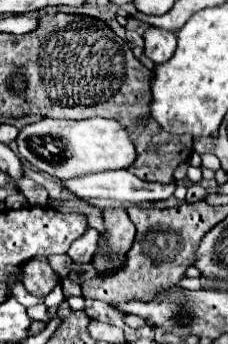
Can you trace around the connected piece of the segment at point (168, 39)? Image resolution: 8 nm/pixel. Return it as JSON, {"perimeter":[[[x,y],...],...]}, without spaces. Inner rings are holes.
{"perimeter":[[[148,27],[144,33],[144,53],[156,65],[166,63],[176,49],[176,31]]]}

